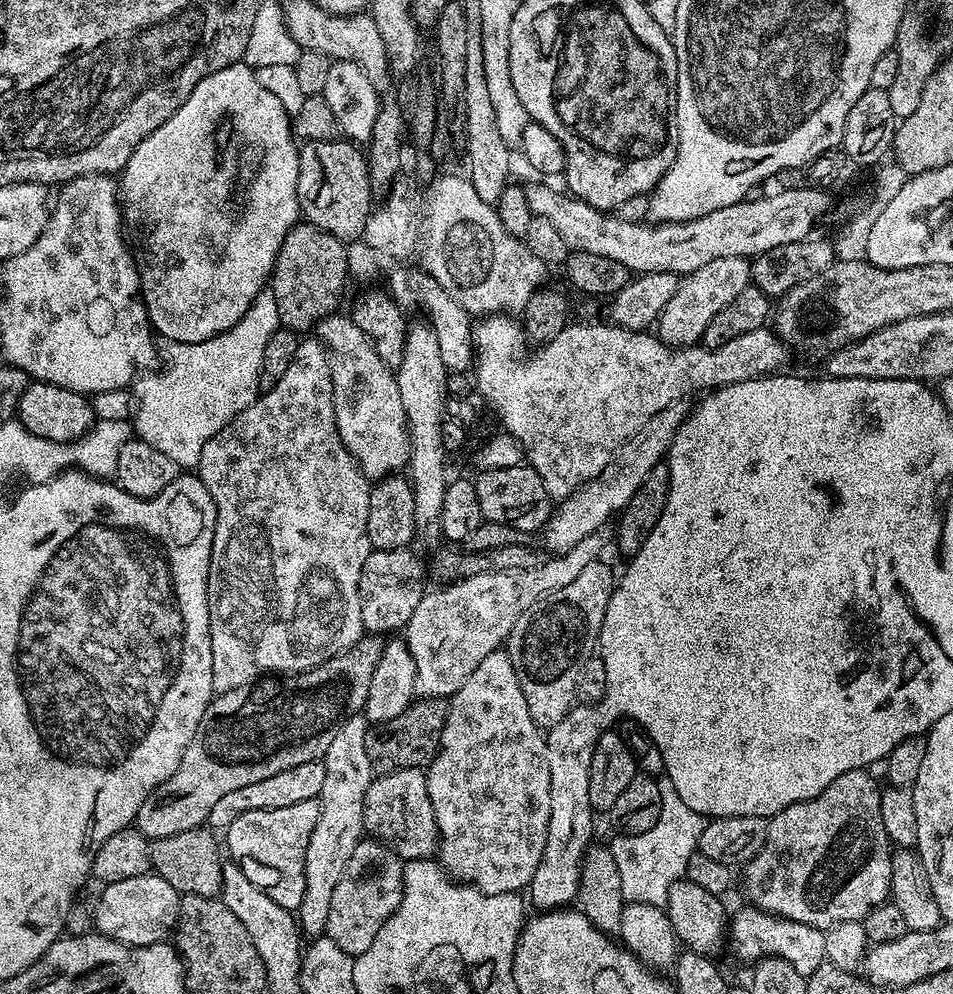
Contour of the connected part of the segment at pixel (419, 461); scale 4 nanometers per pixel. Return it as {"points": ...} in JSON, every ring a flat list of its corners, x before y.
{"points":[[413,323,408,329,406,350,402,350,402,362,395,369,398,394,402,394,402,408,406,410,408,433,412,453,408,459,407,475,414,494,414,522,417,537,435,545,441,539,440,519,442,498,450,483,448,468,444,465,446,453,442,446,442,422,446,419,445,400,448,394,448,367,442,362,442,350,438,350,438,338,427,323]]}

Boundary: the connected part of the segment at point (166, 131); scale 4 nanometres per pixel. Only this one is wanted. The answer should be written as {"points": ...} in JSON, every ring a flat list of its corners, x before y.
{"points":[[245,63,231,64,222,70,212,72,206,78,202,78,202,82,198,82,198,86,194,86,194,90,190,94,190,98,186,98,186,102,182,102,182,106,178,106,178,110,174,114,170,114,170,118,166,118,166,122,162,122,162,126,158,126,158,130,154,130,154,134,150,134,142,142,138,142,138,146,134,150,134,154,130,154,130,162,124,167,124,171,118,176,118,191,122,201,122,219,129,229,136,231,136,240,140,245,135,245,134,255,136,258,136,268,140,271,140,295,144,297,144,305,148,311,148,320,152,323,153,329,157,333,160,332,172,344,197,344,198,342,206,342,210,338,214,338,218,334,228,332,233,326,240,322,240,319,247,316,250,306,256,301,259,292,265,291,266,285,269,283,272,271,276,265,276,259,280,253,282,242,286,238,286,234,290,234,290,230,301,219,300,199,298,198,298,158,300,157,300,149,298,147,297,137,294,135,294,120,284,109,284,104,259,80,257,73,249,68]]}

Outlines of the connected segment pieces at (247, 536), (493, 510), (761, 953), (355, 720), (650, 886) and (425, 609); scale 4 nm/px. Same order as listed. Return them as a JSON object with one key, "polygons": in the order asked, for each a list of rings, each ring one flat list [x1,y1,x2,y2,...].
{"polygons":[[[316,338,301,339,298,350,294,354,294,362,290,362,286,374,282,374,282,378,278,378,278,382,273,388,261,391,250,406,246,406,246,410,242,410,227,424,222,426,222,430,218,430,218,434,214,434,214,438,210,438,210,442,206,442,206,446,202,446,202,458,198,465,198,475,200,481,206,486,208,491,208,499,214,502,216,507,216,521,214,522,214,530,210,533,210,559,208,562,208,613,210,614,210,642,212,643,212,657,214,658,214,666,212,667,212,691,219,694,221,692,235,693,236,688,247,689,256,683,257,680,267,677,269,674,295,674,305,672,314,666,318,666,322,662,326,662,330,658,334,658,339,652,345,652,347,648,352,648,361,636,365,635,364,623,362,622,362,606,360,605,360,579,362,578,362,566,366,566,366,558,374,551,368,531,366,530,366,514,370,510,370,494,372,489,370,481,364,472,360,469,356,459,346,450,346,446,342,442,342,438,338,434,338,426,334,418,334,394,332,393,332,375,328,369,328,351,324,345]],[[527,463,483,470,479,475,475,477,474,483,478,490,478,506,487,523,509,524,525,534,539,533,547,525,554,511,554,501,548,495,542,478]],[[747,906,740,913,733,915,730,920,730,952,740,960,759,962,765,956,777,956,788,960,794,970,804,977,811,976,818,966,826,963,824,959,824,932,814,926,806,926,802,922,787,920,781,916,771,916,761,912,755,906]],[[363,715,351,716,334,732,334,742,322,758,326,778,320,795,320,813,318,826,310,834,310,846,306,846,306,891,302,894,302,906,298,910,300,931,305,937,320,938,325,935,326,918,330,918,330,897,334,895,334,886,354,854,364,830,364,795,374,779,370,759,366,756,366,738,370,725]],[[668,776,659,777,658,790,662,794,662,814,658,814,658,822,637,836,617,835,617,840,611,841,610,847,614,863,618,865,618,875,622,877,625,901,664,908,668,902,670,886,685,879,690,858,697,855,706,817,690,810,690,806,678,798,678,790,674,790,674,782,670,782]],[[605,526,590,534,590,538,582,538,582,542,578,542,578,546,569,552,549,558,544,566,474,574,455,583,445,583,438,587,437,592,425,591,422,602,418,602,414,614,410,614,406,629,408,649,414,658,416,671,416,696,426,699,451,698,466,682,466,678,478,670,478,662,507,641,518,618,522,618,522,614,529,612,550,594,570,586,570,582,574,582,574,578,578,578,586,566,605,555,604,547,610,544,613,536,613,529]]]}

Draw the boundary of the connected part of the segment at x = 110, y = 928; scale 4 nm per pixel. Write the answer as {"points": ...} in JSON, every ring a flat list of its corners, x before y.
{"points":[[155,874,122,878,122,882,105,884,99,890,100,900,95,901,95,931,99,935,109,936,111,940,126,944,129,948,162,944,169,939,176,927,182,893,174,890,166,878]]}

